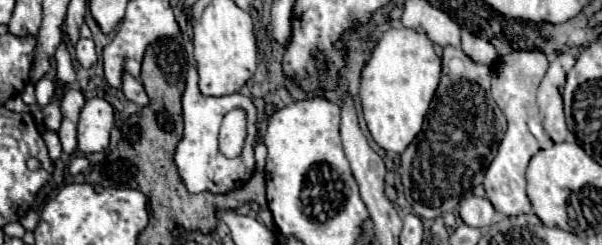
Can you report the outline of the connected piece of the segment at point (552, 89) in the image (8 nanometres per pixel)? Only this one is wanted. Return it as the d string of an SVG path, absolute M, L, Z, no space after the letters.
M567 53L555 55L537 93L537 105L543 115L543 127L555 143L561 143L569 137L569 129L565 125L565 115L563 115L561 89L565 85L565 69L571 69L573 65L575 65L573 55Z

